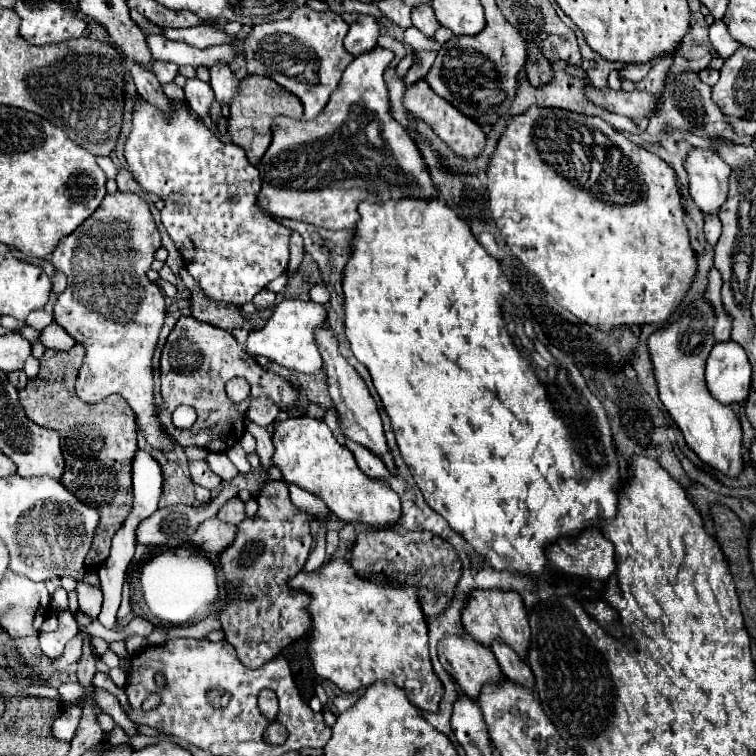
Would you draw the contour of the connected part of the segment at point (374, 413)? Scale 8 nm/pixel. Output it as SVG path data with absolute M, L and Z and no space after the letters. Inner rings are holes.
M324 324L316 330L316 344L318 344L320 356L324 360L328 394L330 394L334 410L338 414L338 426L342 430L342 436L358 442L360 446L366 446L372 454L376 454L386 464L386 468L392 474L398 474L398 468L394 464L394 456L390 454L390 448L388 448L388 442L386 442L386 436L384 436L384 430L382 430L382 420L380 420L376 402L370 396L368 386L362 382L360 374L354 370L354 366L350 366L348 360L342 354L336 354L336 338L334 338L334 332L328 324Z

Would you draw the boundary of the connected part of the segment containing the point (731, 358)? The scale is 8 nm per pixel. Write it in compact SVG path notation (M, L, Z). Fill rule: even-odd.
M734 340L716 342L706 364L710 394L722 404L744 404L750 388L750 362Z

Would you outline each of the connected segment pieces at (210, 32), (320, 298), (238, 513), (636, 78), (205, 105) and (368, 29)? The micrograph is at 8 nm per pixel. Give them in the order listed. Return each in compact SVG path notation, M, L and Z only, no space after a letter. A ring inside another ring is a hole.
M192 26L192 28L176 28L176 30L166 30L164 32L166 38L170 40L182 40L184 44L188 46L196 46L196 48L208 48L208 46L214 46L214 44L226 44L232 40L232 36L220 32L220 30L214 30L214 28L208 28L208 26Z
M314 284L314 286L310 288L308 296L310 296L312 302L318 302L318 304L326 304L326 302L330 300L330 292L328 292L324 286L320 286L320 284Z
M230 498L216 514L218 520L226 522L226 524L232 524L232 526L238 526L246 516L244 516L244 504L242 500L238 498Z
M646 62L646 64L628 64L628 66L624 66L620 70L620 78L628 78L632 82L640 82L648 74L650 68L652 68L652 62Z
M188 78L186 80L186 86L184 86L184 94L186 94L186 100L192 108L192 112L198 116L198 118L204 118L208 116L210 112L210 104L214 100L214 90L208 82L202 82L200 78Z
M360 14L356 18L356 22L350 26L346 38L344 38L344 46L348 52L352 52L354 56L368 52L376 46L376 40L380 36L380 24L374 16L366 16Z

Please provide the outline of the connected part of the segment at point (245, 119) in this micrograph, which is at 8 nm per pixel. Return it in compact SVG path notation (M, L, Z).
M246 76L240 82L238 96L230 102L230 116L228 116L226 130L232 138L232 142L246 150L246 156L254 166L260 162L260 158L264 156L264 152L270 146L270 140L272 140L270 126L272 126L274 116L278 116L278 114L292 114L294 120L300 120L302 118L300 100L294 98L294 94L290 94L288 90L284 90L282 86L278 86L274 80L270 80L266 76Z

